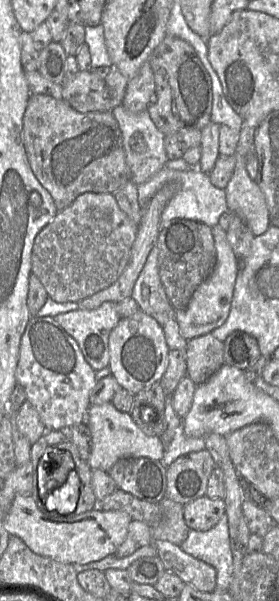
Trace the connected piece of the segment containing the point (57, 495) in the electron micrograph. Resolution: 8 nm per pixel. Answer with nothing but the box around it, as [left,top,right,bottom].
[43,469,79,516]

